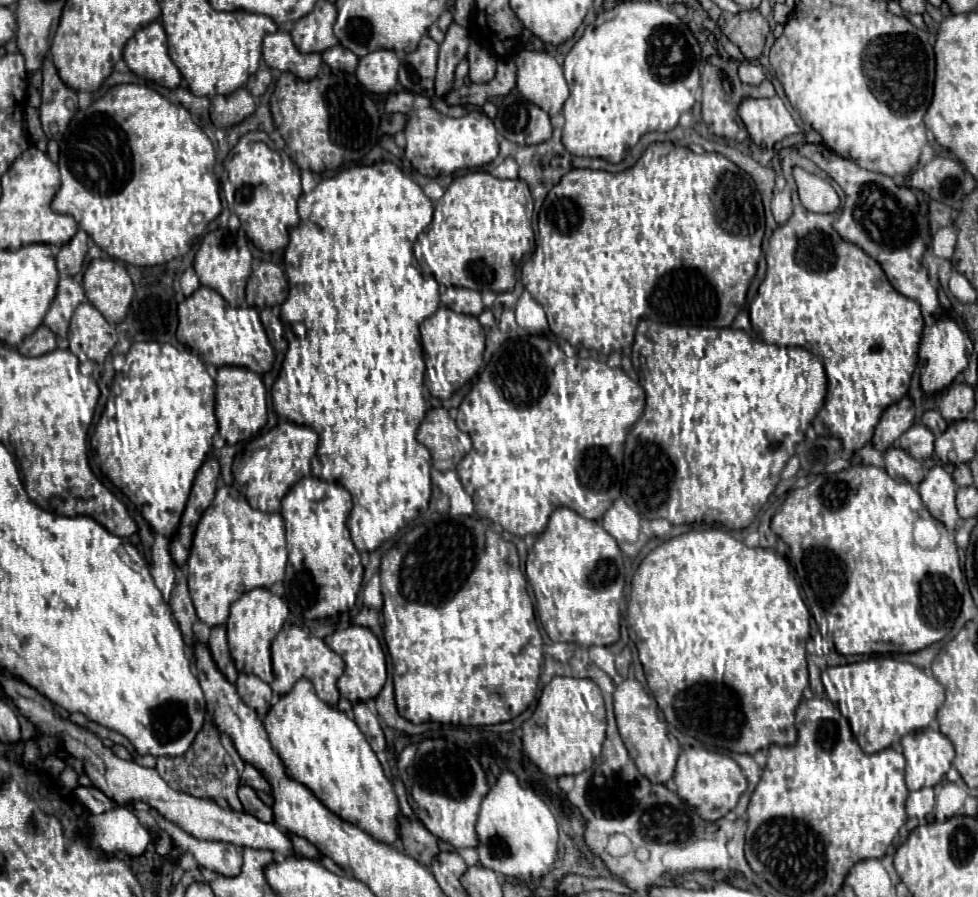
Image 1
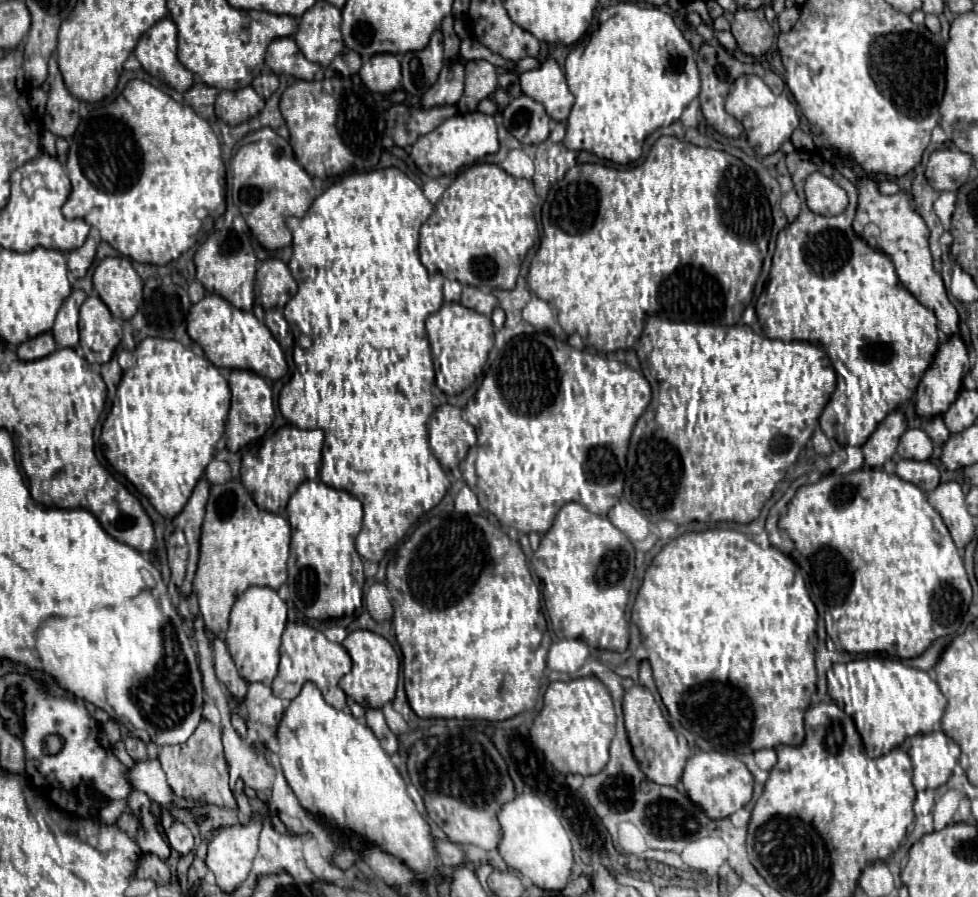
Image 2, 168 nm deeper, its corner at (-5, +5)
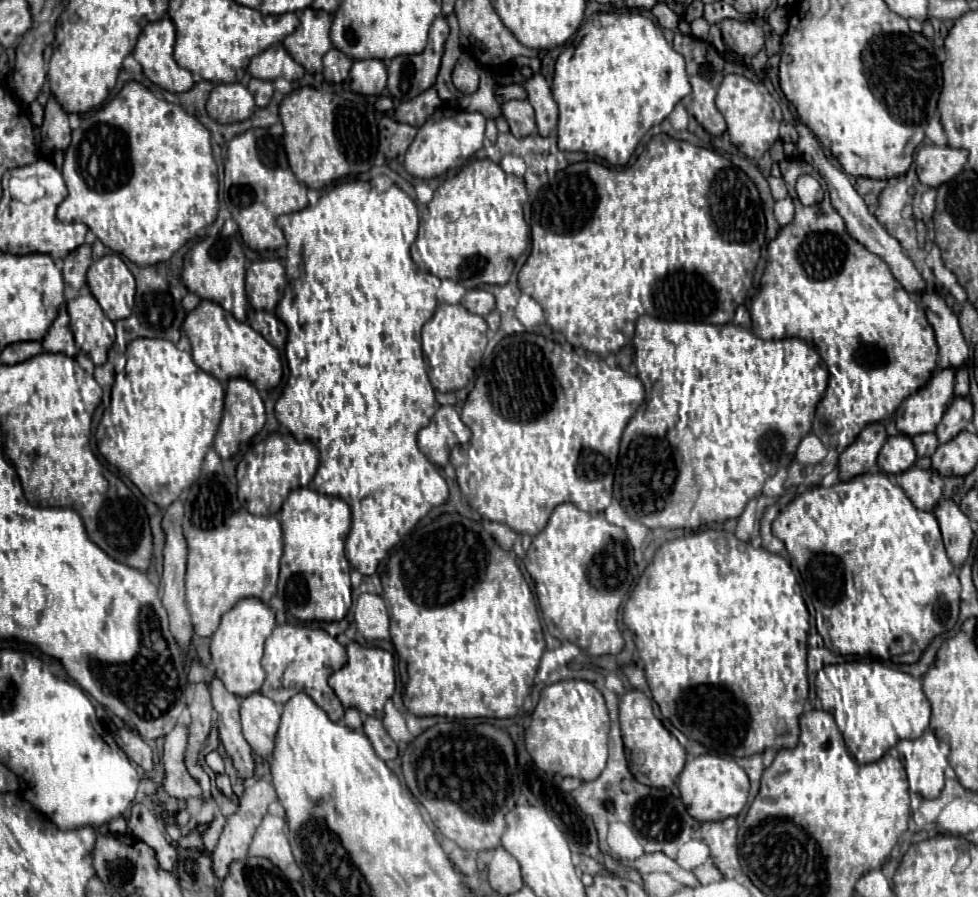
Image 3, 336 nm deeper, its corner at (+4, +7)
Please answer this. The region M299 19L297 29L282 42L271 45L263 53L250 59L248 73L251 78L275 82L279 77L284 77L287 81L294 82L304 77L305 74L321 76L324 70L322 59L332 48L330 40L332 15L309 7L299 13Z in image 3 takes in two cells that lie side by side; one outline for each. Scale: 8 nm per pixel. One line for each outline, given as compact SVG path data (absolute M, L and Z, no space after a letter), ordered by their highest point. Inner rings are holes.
M312 7L299 13L299 25L282 41L289 56L304 67L306 74L321 76L322 59L332 48L330 30L332 15Z
M280 42L253 56L248 65L248 73L251 78L264 81L275 82L279 77L284 77L287 81L294 82L304 77L306 71L289 56L288 50Z

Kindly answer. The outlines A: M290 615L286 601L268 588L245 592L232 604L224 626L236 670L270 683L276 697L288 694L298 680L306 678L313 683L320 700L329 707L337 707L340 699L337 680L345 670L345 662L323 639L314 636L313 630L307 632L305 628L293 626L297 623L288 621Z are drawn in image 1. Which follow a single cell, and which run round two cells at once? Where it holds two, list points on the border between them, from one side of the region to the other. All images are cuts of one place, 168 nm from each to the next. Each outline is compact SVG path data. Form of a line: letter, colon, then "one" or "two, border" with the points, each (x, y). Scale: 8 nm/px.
A: two, border (287, 620), (270, 644), (269, 651), (273, 676), (270, 683)

